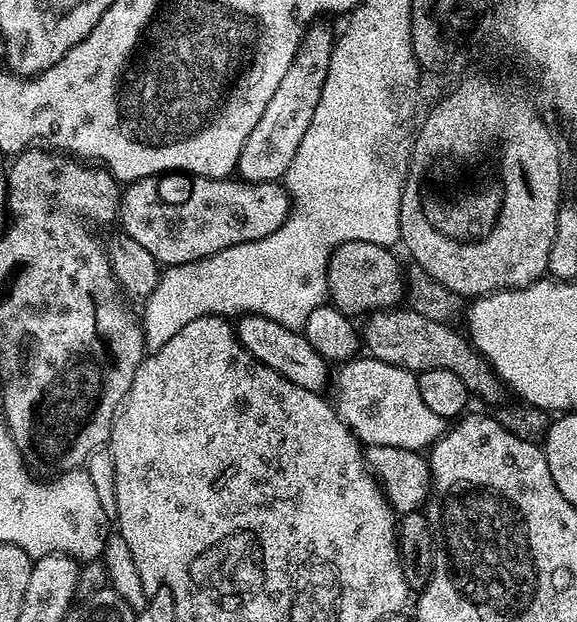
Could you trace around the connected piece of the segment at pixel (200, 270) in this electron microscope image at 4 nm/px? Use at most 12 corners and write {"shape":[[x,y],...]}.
{"shape":[[290,233],[167,266],[143,300],[147,352],[205,316],[301,330],[329,296],[332,253]]}

